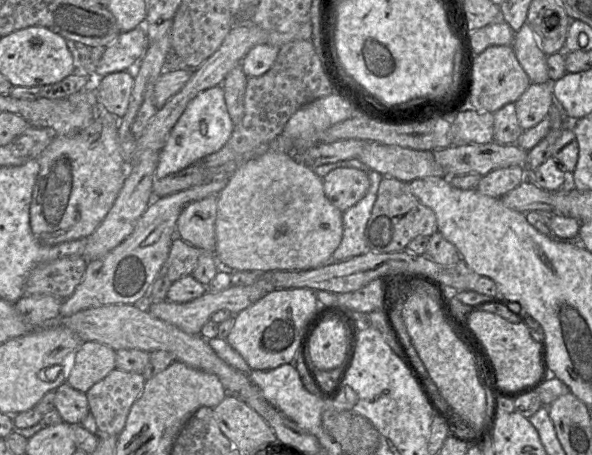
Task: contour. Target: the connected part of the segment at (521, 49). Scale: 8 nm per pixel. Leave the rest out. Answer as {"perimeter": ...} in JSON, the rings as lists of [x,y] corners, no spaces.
{"perimeter":[[[526,22],[515,32],[512,47],[531,83],[550,82],[546,64],[547,55],[541,50],[538,39]]]}

